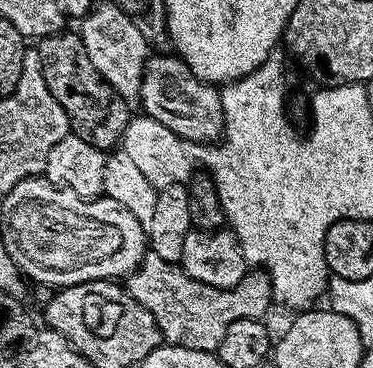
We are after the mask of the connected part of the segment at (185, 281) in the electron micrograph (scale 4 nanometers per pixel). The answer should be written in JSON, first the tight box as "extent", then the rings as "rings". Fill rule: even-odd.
{"extent":[126,253,274,352],"rings":[[[151,253],[145,254],[139,267],[127,276],[126,289],[134,301],[150,309],[165,344],[213,352],[229,325],[243,319],[263,320],[268,306],[274,303],[272,282],[263,270],[253,270],[232,288],[225,289],[191,279],[183,267],[162,261],[162,257]]]}

